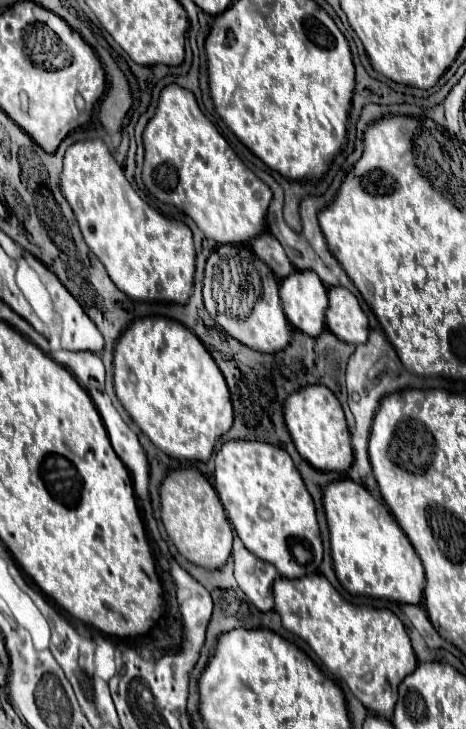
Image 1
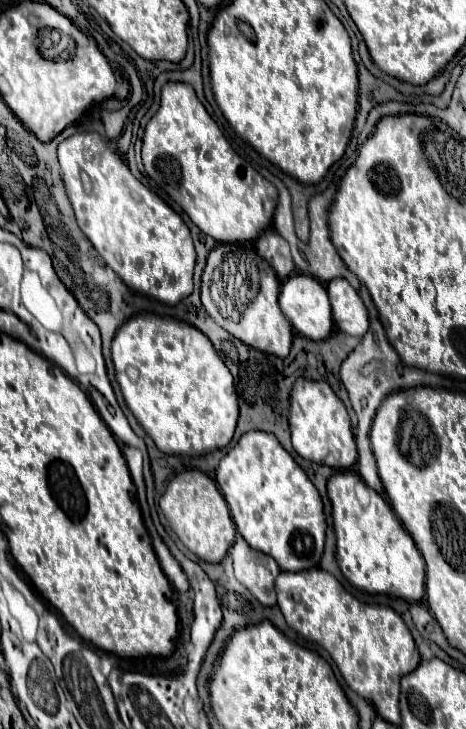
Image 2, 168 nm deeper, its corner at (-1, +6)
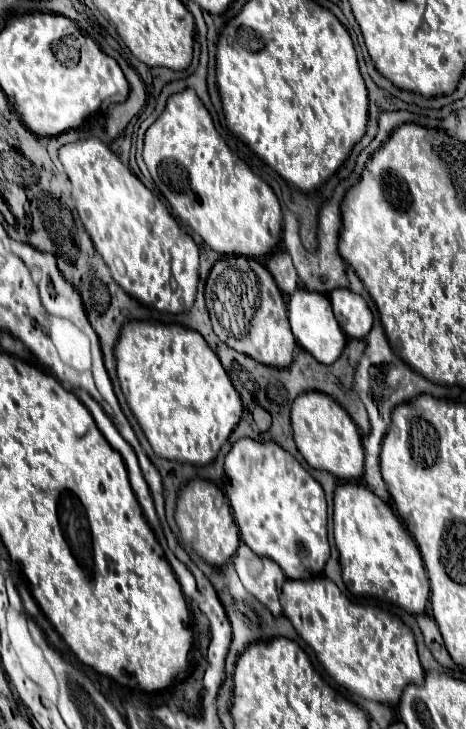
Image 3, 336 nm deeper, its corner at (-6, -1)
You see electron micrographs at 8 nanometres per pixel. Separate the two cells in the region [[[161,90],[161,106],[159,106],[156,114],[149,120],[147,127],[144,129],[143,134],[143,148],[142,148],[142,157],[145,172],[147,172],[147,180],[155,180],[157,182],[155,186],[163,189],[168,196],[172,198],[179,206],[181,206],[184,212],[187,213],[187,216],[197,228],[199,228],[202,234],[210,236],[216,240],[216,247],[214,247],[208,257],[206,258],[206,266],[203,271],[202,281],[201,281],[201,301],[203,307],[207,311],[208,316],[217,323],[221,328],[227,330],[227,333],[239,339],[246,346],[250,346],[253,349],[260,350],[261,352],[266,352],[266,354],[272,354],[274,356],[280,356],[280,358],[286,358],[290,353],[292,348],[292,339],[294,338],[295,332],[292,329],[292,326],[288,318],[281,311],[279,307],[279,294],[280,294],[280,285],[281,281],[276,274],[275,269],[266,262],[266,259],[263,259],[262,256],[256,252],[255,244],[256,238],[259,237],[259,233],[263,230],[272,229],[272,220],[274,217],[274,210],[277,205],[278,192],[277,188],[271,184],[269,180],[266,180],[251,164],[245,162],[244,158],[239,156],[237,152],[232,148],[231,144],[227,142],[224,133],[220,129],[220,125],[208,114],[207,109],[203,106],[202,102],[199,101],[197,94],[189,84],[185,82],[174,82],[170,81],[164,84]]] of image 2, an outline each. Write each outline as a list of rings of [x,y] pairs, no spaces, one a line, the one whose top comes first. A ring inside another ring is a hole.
[[[170,81],[164,84],[161,90],[161,106],[159,106],[156,114],[149,120],[147,127],[144,129],[143,134],[143,148],[142,148],[142,157],[145,172],[147,172],[147,180],[155,180],[157,182],[155,186],[163,189],[168,196],[172,198],[179,206],[181,206],[184,212],[187,213],[187,216],[197,228],[199,228],[202,234],[210,236],[216,240],[216,243],[237,243],[237,242],[255,242],[256,238],[259,237],[259,233],[263,230],[272,229],[272,220],[274,217],[274,210],[277,205],[278,192],[277,188],[271,184],[269,180],[266,180],[251,164],[245,162],[244,158],[239,156],[237,152],[232,148],[231,144],[227,142],[224,133],[220,129],[220,125],[208,114],[207,109],[203,106],[202,102],[199,101],[197,94],[189,84],[185,82],[174,82]]]
[[[216,243],[204,268],[200,295],[212,321],[246,346],[286,358],[295,332],[279,307],[280,278],[270,263],[256,252],[255,244]]]

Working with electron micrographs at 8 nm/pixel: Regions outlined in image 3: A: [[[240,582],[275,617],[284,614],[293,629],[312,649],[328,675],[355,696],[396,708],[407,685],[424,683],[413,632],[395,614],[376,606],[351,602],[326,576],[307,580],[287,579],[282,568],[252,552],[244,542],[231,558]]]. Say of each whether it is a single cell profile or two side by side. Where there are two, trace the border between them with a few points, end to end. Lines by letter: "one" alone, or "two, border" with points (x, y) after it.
A: two, border (287, 579), (283, 583), (279, 597), (283, 613)

